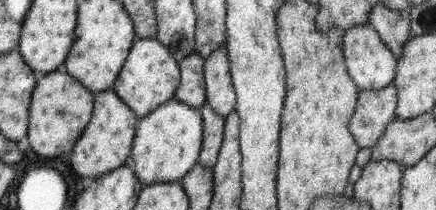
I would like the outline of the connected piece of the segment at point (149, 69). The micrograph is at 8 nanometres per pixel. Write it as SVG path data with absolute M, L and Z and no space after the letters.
M138 39L134 42L119 77L113 83L113 92L122 98L139 119L174 99L181 70L170 50L156 39Z

